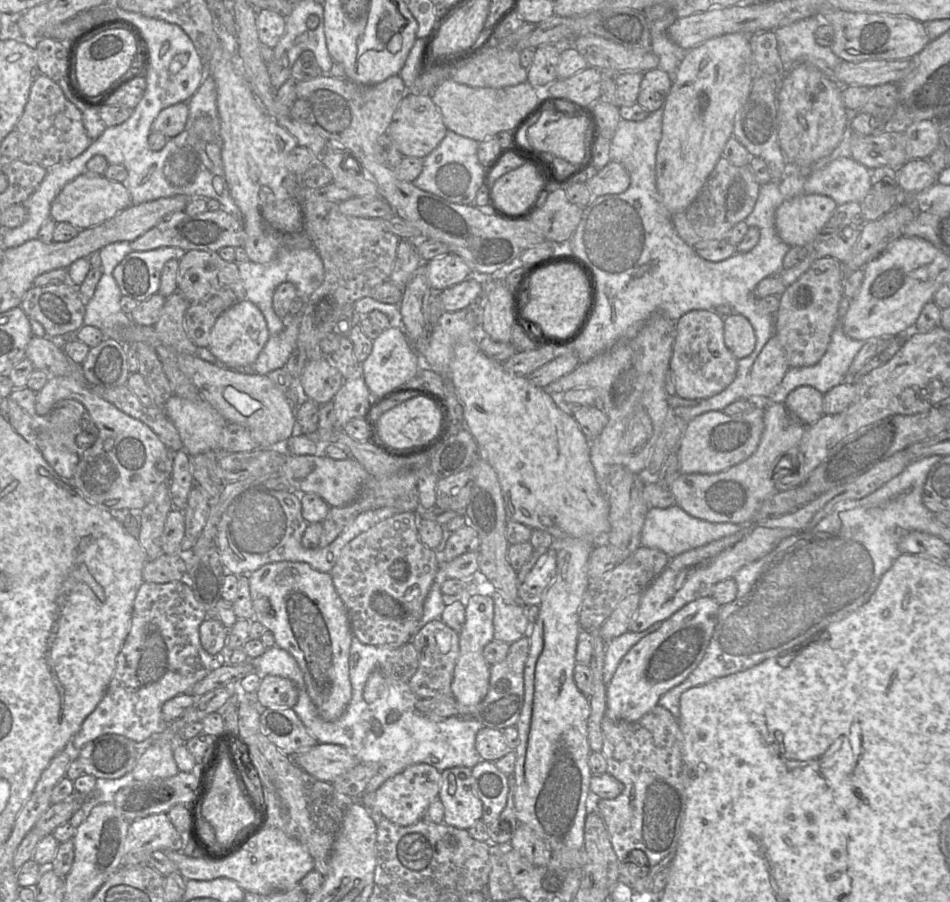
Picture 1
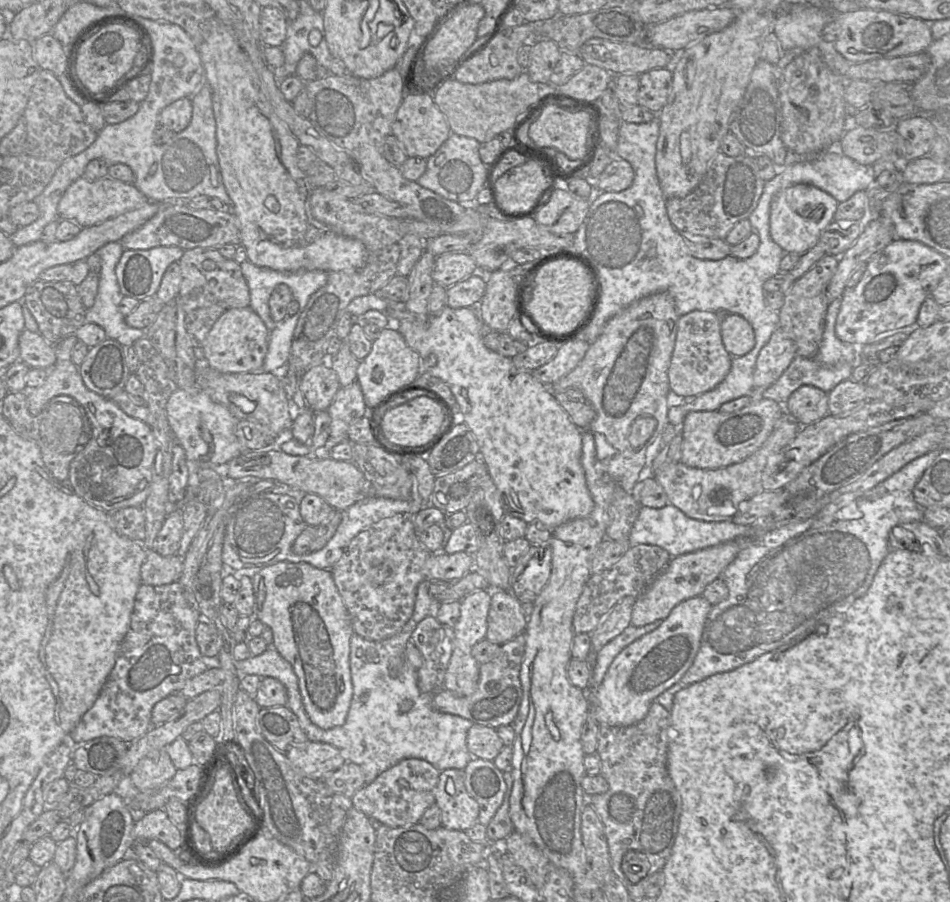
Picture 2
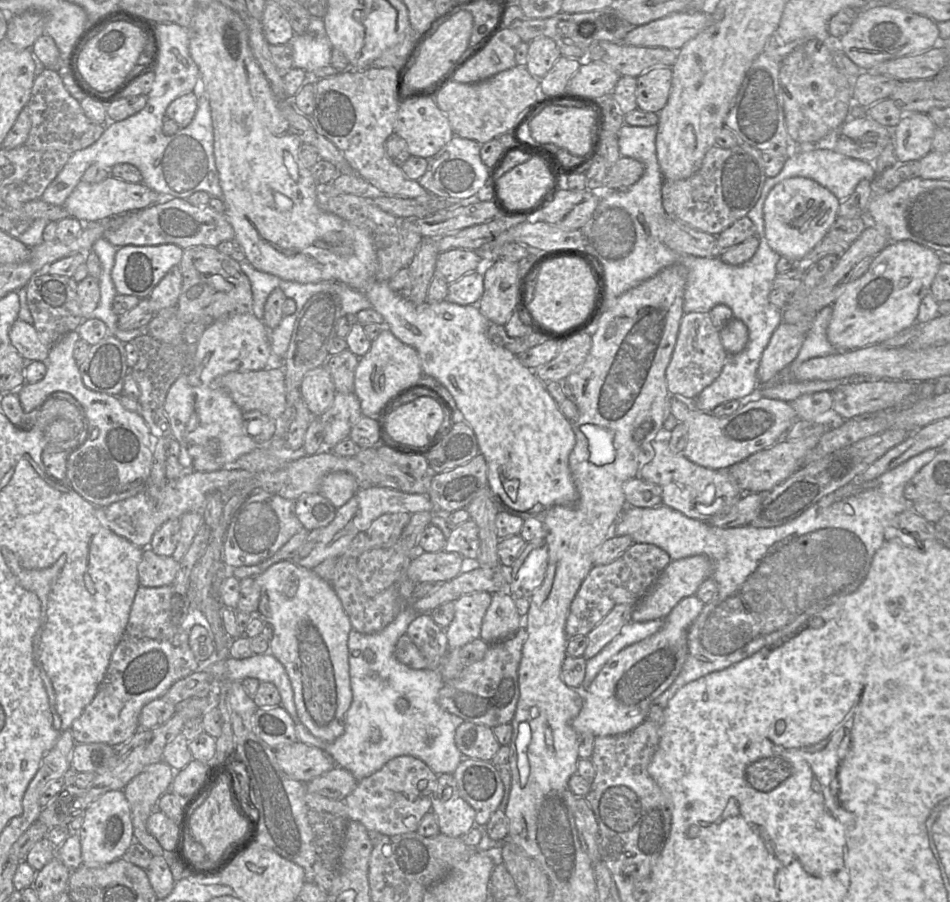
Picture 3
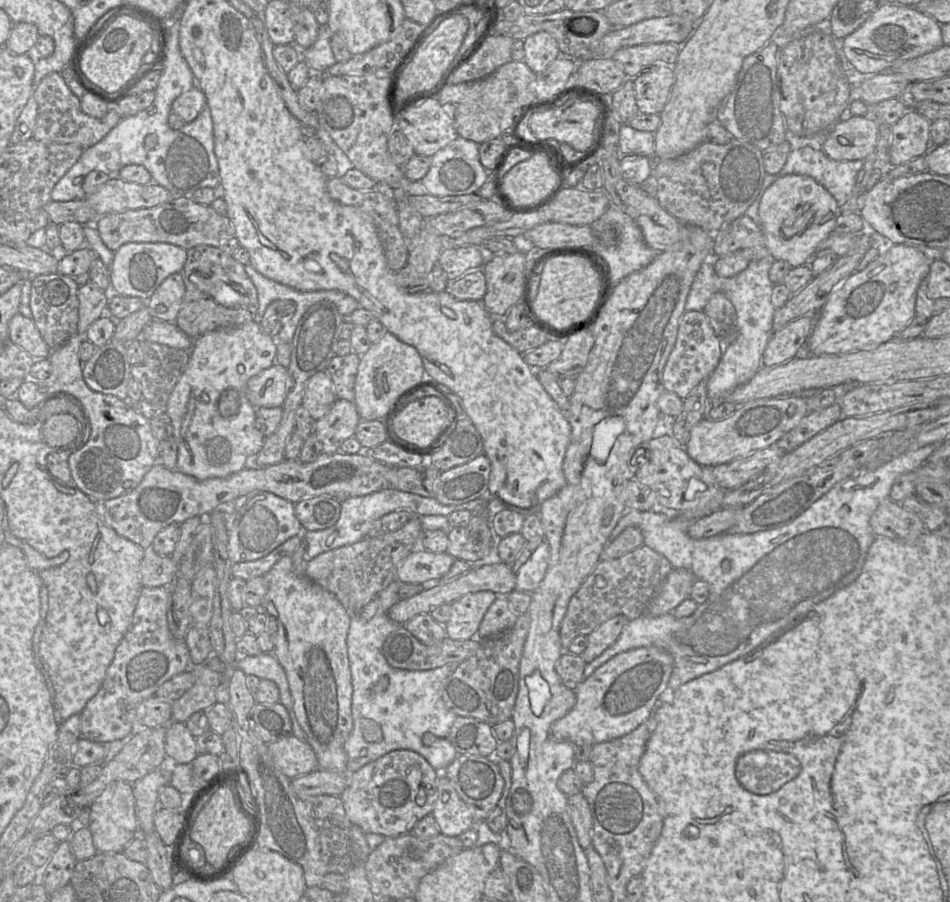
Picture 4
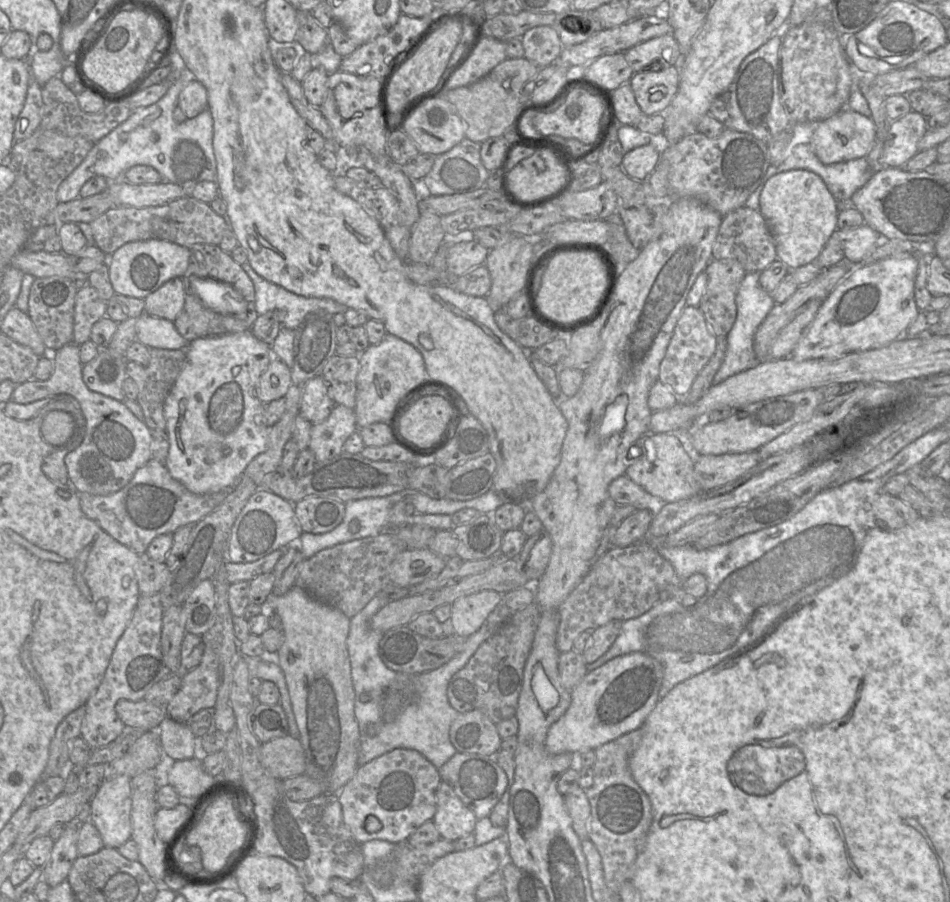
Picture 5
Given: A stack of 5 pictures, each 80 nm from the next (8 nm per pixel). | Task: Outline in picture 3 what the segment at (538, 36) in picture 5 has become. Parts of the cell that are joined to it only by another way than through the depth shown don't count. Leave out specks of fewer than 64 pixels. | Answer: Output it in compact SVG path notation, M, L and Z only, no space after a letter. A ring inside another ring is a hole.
M539 36L529 42L526 68L532 76L542 79L561 53L551 38Z

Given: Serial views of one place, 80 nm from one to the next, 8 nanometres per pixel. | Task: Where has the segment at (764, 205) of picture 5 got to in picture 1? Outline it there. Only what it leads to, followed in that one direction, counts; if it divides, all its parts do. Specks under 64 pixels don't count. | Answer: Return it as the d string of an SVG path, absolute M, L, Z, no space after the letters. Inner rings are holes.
M800 195L784 201L775 213L775 228L790 247L810 247L837 208L827 196Z

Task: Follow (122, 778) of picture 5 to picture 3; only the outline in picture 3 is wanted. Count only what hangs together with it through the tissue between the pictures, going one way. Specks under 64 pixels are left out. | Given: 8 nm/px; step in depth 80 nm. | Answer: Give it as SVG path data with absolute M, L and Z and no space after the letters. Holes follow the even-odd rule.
M112 790L93 801L84 811L80 837L82 865L101 867L123 857L135 841L132 813L123 790Z

